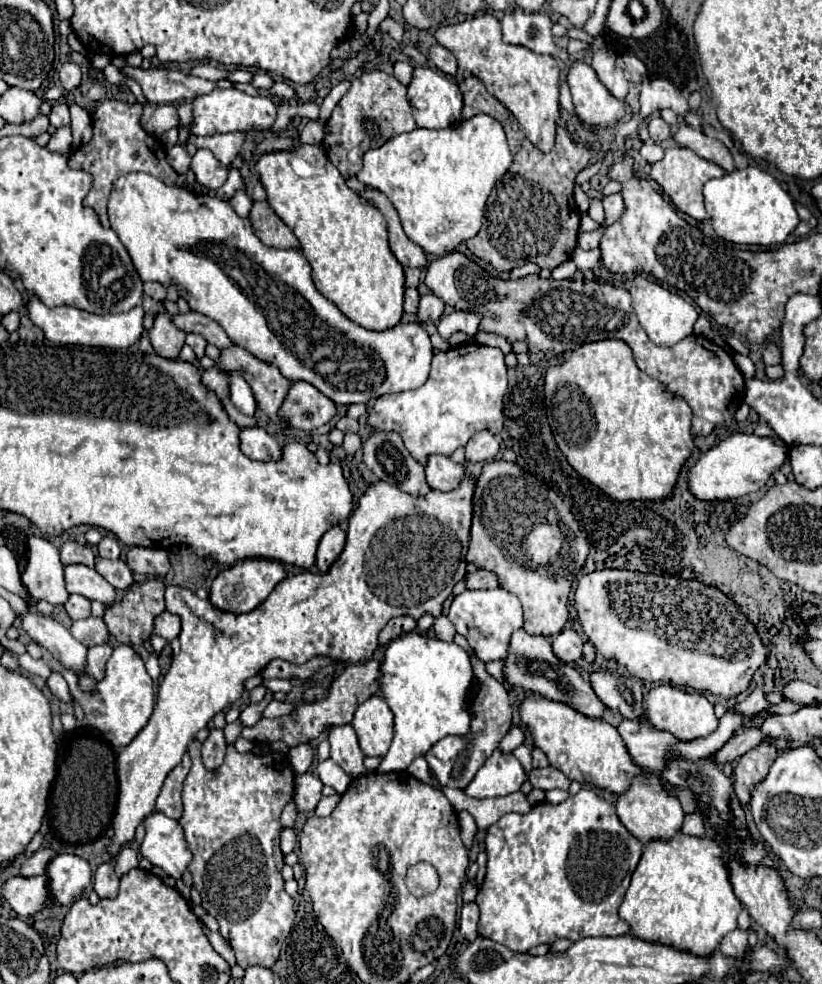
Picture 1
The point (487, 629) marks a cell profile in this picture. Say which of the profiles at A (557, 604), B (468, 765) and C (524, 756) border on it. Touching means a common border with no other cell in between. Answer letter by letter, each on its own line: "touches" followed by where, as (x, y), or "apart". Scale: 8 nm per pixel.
A: touches (518, 599)
B: touches (471, 647)
C: apart

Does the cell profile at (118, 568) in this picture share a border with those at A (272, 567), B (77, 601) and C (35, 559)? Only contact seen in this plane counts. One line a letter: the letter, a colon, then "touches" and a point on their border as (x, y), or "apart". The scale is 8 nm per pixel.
A: apart
B: apart
C: apart

